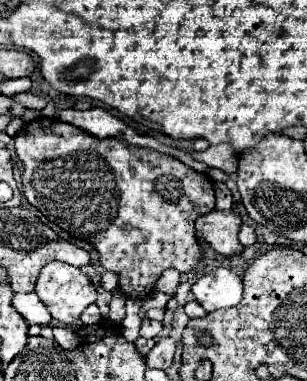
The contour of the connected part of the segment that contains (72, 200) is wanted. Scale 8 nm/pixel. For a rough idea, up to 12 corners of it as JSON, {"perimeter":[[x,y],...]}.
{"perimeter":[[42,117],[28,203],[126,297],[202,259],[208,175]]}

